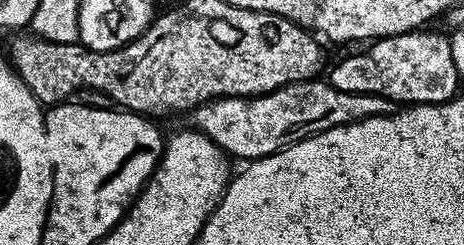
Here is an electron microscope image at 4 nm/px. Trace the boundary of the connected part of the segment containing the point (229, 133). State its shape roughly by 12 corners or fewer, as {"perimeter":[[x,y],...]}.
{"perimeter":[[327,80],[219,97],[191,124],[244,161],[394,113]]}

